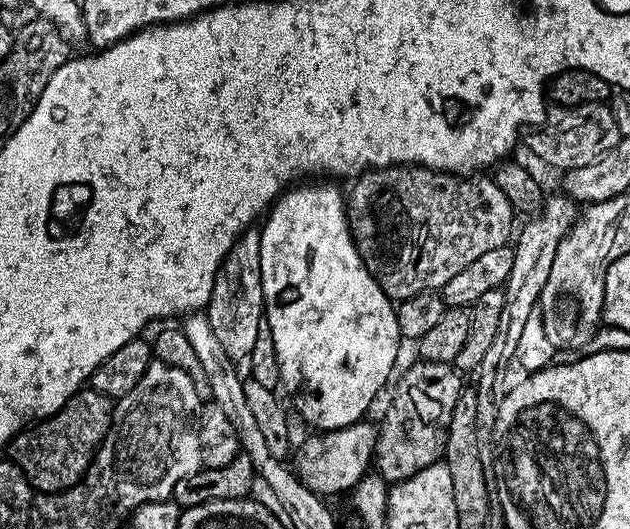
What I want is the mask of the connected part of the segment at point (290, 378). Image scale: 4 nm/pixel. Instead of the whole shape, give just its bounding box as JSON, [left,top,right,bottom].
[260,181,403,432]

